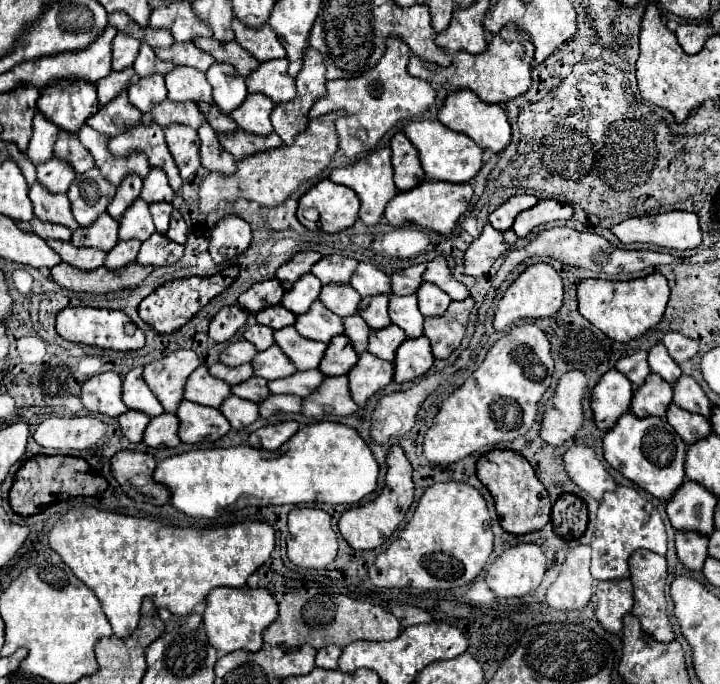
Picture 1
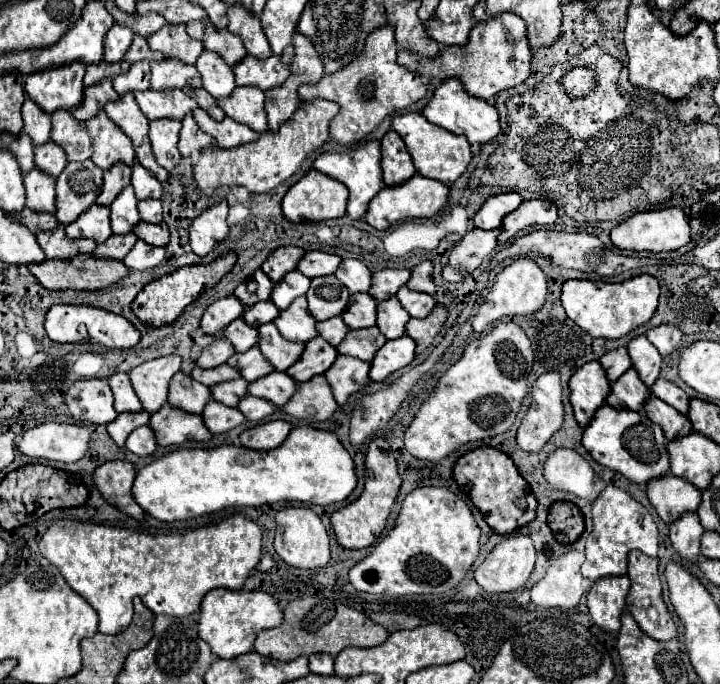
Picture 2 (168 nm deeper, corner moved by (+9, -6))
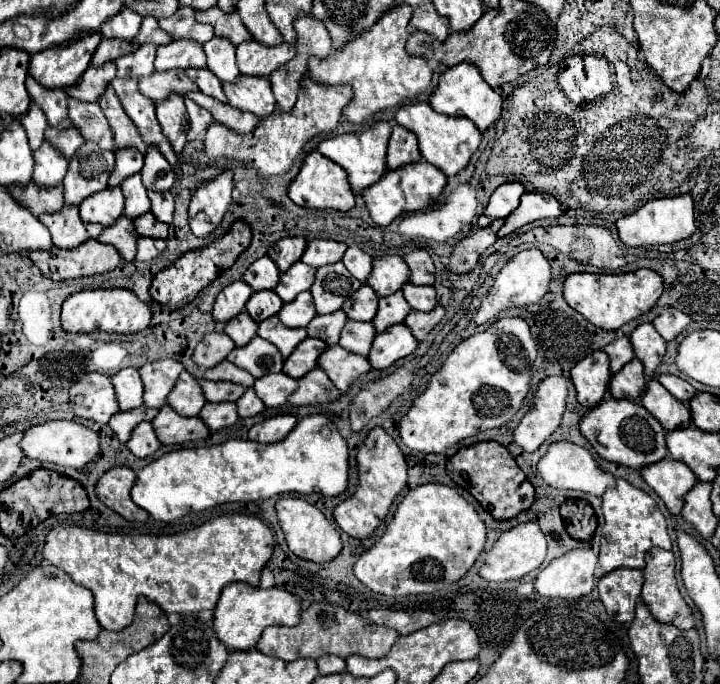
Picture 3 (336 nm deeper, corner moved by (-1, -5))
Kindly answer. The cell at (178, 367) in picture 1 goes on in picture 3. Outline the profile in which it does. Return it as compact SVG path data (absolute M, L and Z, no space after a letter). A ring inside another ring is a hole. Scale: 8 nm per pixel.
M163 359L163 361L153 361L147 363L139 369L141 381L145 385L145 405L149 407L163 407L167 403L167 395L175 387L179 373L183 371L183 363L173 361L173 359Z

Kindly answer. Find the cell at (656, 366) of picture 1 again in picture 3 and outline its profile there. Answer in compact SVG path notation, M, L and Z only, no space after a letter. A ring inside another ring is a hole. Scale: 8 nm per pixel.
M643 323L631 333L631 345L635 349L635 357L643 363L645 373L649 377L655 377L655 369L665 357L663 337L659 337L651 323Z

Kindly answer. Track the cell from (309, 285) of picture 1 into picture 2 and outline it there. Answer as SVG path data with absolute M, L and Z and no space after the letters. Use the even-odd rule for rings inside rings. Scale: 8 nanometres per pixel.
M291 270L285 274L285 278L281 282L275 284L273 292L271 292L271 302L279 308L285 310L293 298L303 296L309 290L309 278L305 274L301 274L299 270Z

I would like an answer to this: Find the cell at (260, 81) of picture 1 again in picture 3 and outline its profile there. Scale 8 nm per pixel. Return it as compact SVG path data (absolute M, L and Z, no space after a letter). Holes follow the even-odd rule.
M245 41L237 47L239 71L251 77L271 77L275 69L283 67L293 57L295 57L295 45L289 43L267 47L257 41Z

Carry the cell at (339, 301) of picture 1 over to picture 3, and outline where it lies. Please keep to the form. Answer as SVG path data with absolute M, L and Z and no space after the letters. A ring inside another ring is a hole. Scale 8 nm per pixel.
M333 263L317 269L317 277L311 287L317 313L327 315L341 309L345 299L351 297L359 287L361 283L351 273L347 273L343 263Z

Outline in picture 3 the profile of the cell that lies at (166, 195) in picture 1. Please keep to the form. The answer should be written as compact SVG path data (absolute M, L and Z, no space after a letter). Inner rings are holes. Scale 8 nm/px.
M153 145L149 147L149 151L145 155L145 165L141 169L141 175L143 175L143 185L149 191L169 191L175 181L175 173L173 173L171 165L159 153L159 149Z

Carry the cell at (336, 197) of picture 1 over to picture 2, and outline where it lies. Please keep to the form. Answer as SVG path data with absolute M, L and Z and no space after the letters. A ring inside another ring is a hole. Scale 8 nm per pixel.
M311 168L283 196L283 214L291 222L319 222L341 218L347 206L347 190L335 178Z

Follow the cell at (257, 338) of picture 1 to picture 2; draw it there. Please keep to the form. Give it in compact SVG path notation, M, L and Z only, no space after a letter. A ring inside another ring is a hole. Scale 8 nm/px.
M243 318L233 320L233 322L223 330L223 334L225 334L225 338L233 344L235 352L245 352L245 350L249 350L251 346L257 344L257 330L251 328L251 326L247 326L247 324L243 322Z

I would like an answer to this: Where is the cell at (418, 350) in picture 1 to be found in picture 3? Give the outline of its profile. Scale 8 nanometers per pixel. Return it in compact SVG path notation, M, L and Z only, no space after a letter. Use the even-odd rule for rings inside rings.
M403 323L393 325L389 331L379 333L375 337L375 343L369 353L369 363L373 365L373 369L383 371L393 363L397 363L399 359L411 355L415 349L417 349L417 341L411 329L407 329Z

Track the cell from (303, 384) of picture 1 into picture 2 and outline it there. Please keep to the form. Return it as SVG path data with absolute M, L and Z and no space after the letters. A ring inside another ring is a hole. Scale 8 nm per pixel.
M271 372L271 374L251 382L247 388L247 394L263 398L263 400L275 404L277 408L283 408L285 402L293 396L295 388L297 388L297 382L293 378L289 378L287 372Z

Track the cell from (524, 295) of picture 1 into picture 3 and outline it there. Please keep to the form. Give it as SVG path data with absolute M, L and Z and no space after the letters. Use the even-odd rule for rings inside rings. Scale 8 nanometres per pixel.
M525 249L521 253L517 253L497 275L493 287L485 293L479 311L475 313L473 321L477 325L487 325L493 321L493 317L499 317L501 311L511 309L511 307L525 307L525 305L533 305L539 303L543 299L543 295L547 293L551 283L551 265L549 261L543 257L543 253L539 249Z

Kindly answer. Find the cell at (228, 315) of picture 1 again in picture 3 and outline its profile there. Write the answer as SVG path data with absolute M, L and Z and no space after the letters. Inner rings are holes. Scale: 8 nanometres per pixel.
M245 281L231 283L217 295L217 301L213 307L213 319L225 323L229 321L229 317L239 315L245 309L251 295L253 295L253 289L245 285Z

